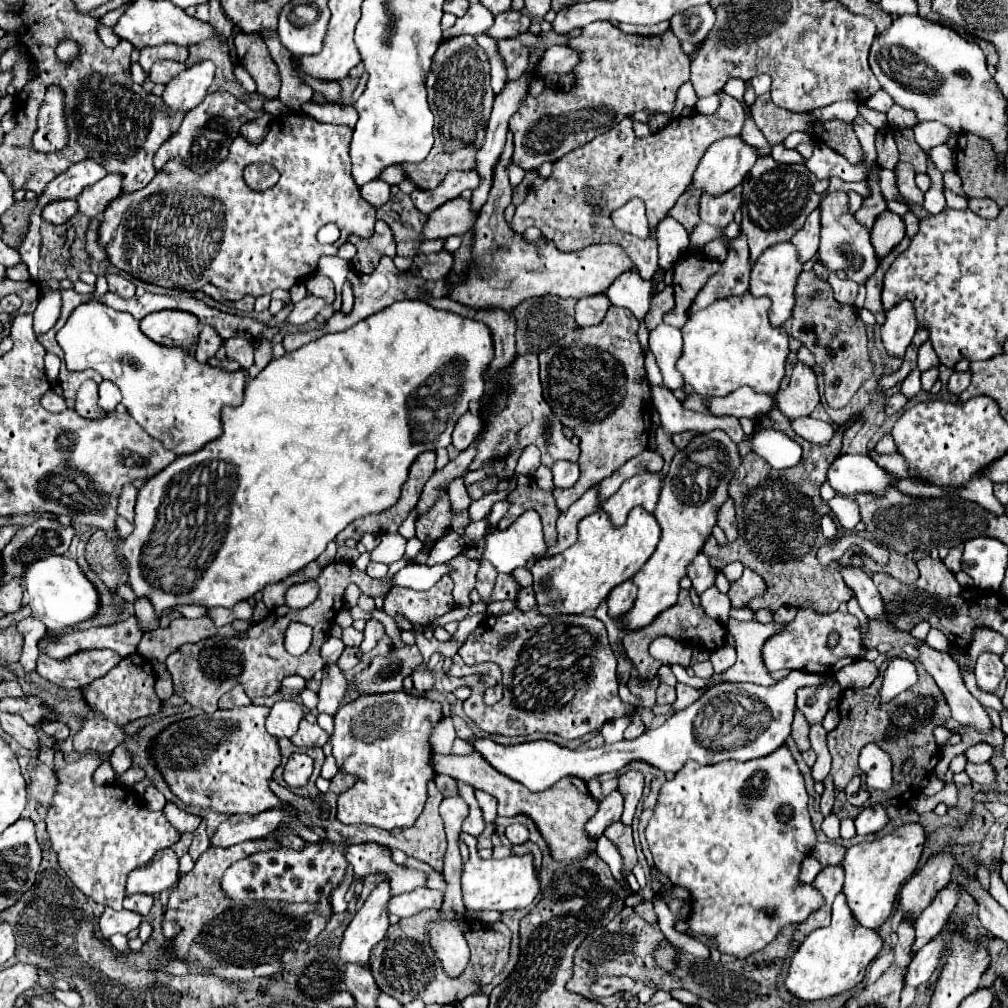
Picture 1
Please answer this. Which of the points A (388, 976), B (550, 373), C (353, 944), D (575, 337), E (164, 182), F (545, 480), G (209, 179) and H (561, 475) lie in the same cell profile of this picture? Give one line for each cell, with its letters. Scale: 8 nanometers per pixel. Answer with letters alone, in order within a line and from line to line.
A
B D
C
E G
F
H

